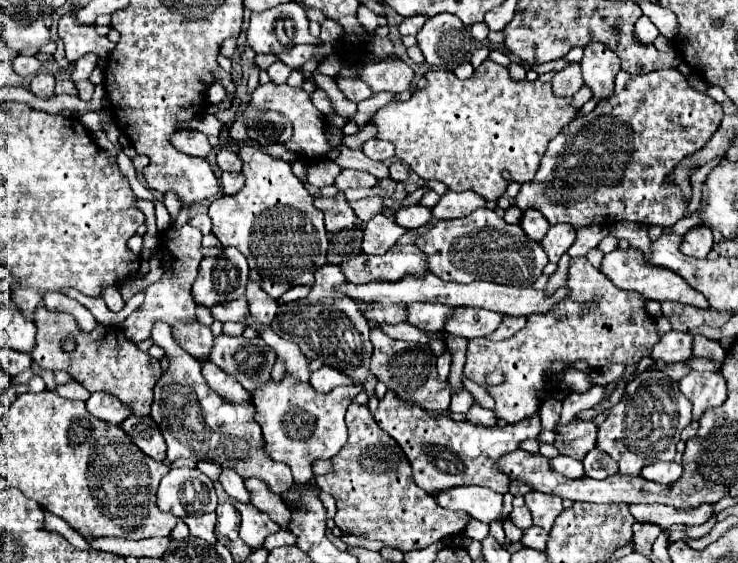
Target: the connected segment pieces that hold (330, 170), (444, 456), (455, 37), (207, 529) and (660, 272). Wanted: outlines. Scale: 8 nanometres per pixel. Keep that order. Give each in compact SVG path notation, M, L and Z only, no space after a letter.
M329 159L313 161L307 171L307 181L315 187L327 187L327 185L333 185L339 173L341 173L341 167Z
M387 391L387 395L379 401L375 421L399 443L413 467L415 483L427 493L437 493L459 485L479 485L505 495L509 491L509 477L503 477L503 473L495 469L495 461L519 449L521 441L529 437L535 439L541 431L539 413L515 425L479 427L469 421L455 421L449 415L429 415L419 405L397 399L391 391Z
M451 13L429 17L415 39L431 67L453 71L457 65L469 63L471 33L459 17Z
M205 513L205 515L191 515L191 517L185 517L183 519L191 531L193 537L199 537L199 539L205 539L207 543L215 543L215 513Z
M615 249L611 253L607 253L601 261L601 271L619 287L619 289L631 289L631 291L637 291L641 293L645 299L651 299L651 301L677 301L677 303L685 303L685 305L693 305L693 307L701 307L701 309L707 309L709 303L707 299L695 291L681 275L677 275L675 271L667 271L663 267L653 267L653 265L647 265L647 261L643 259L643 253L639 249Z

